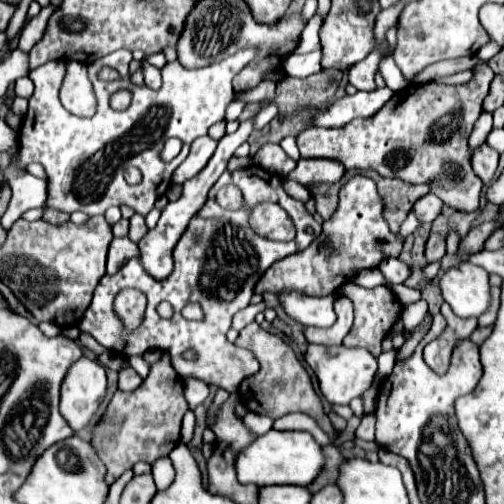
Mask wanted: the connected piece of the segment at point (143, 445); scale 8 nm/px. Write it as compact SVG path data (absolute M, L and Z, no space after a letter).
M162 353L138 389L130 393L118 389L112 395L100 421L92 427L90 439L90 445L106 465L106 483L112 485L126 469L132 469L138 461L154 463L158 457L168 455L180 441L180 425L188 409L190 407L184 399L182 379L178 373L174 373L168 353Z

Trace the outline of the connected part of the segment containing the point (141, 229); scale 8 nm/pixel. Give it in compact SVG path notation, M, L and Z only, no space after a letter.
M134 215L134 217L130 219L130 233L128 233L128 237L130 237L134 243L138 243L140 237L146 235L146 231L148 231L148 227L146 227L146 223L144 223L144 217Z

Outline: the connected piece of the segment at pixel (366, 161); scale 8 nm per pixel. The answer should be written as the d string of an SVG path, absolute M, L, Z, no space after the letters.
M480 63L472 69L472 77L464 85L438 85L438 83L414 83L402 91L396 91L392 99L374 115L368 119L350 121L350 125L338 127L338 129L304 129L296 135L296 145L300 149L300 157L326 157L326 159L338 159L346 169L374 169L382 177L400 179L412 185L428 183L430 193L442 199L444 205L456 209L456 211L476 211L482 191L480 177L472 171L470 165L470 147L468 137L472 133L474 121L478 119L482 111L482 101L488 95L490 89L490 67L486 63Z

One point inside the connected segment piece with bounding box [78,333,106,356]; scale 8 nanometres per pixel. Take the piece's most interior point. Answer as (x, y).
(86, 340)

